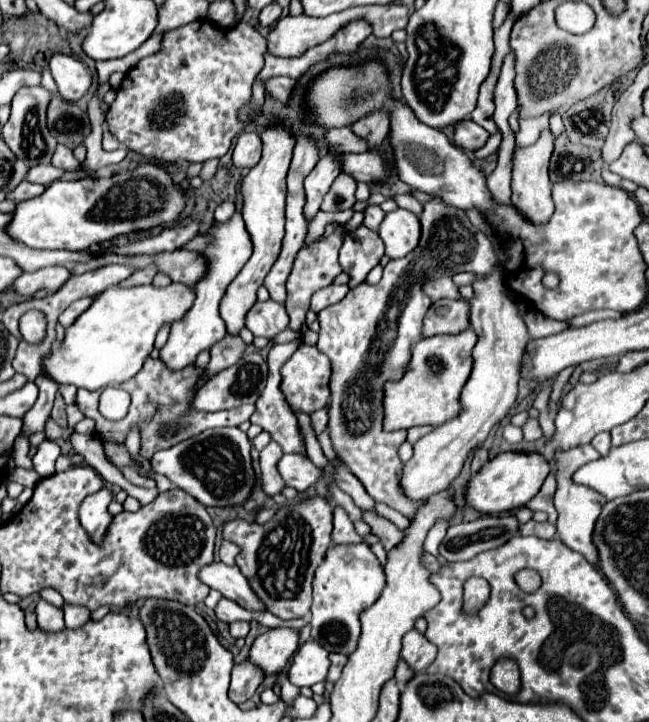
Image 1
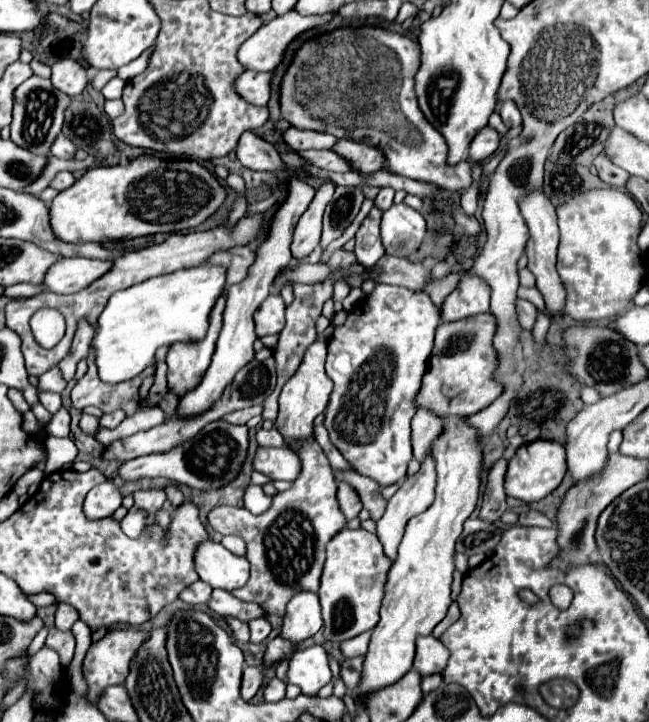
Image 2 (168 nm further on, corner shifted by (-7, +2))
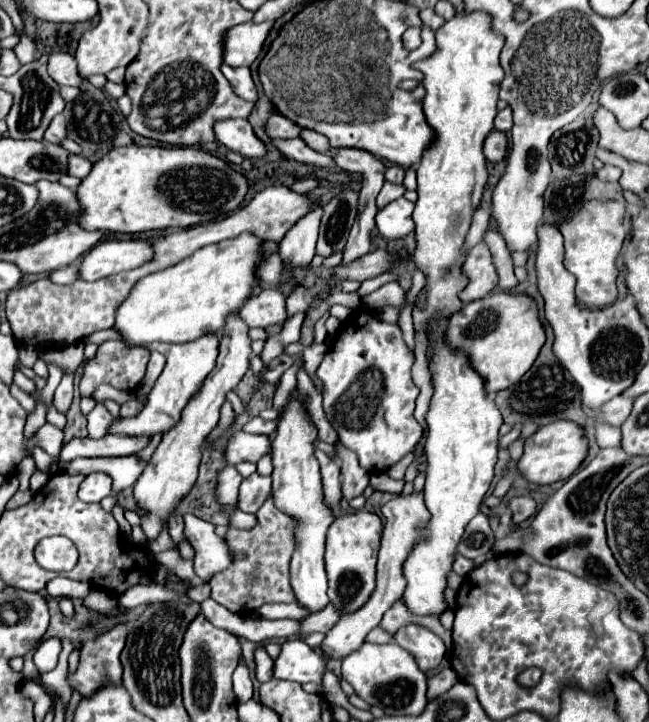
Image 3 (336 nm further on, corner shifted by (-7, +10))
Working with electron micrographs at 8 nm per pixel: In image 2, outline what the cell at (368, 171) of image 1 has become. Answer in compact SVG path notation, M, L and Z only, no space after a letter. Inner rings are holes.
M300 151L300 155L306 161L310 161L312 165L316 165L320 169L326 169L326 171L338 171L338 173L352 171L352 165L334 151L306 151L306 153Z

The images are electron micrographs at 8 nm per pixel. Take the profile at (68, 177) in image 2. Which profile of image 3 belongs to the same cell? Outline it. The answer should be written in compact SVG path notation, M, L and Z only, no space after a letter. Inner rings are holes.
M70 155L70 169L68 169L70 175L84 179L90 171L92 171L92 163L88 159L84 159L82 155Z

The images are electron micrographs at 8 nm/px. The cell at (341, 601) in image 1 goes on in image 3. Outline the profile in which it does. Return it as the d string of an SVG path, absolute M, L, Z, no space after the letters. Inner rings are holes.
M356 511L340 515L328 529L326 539L326 573L328 573L328 597L332 605L342 609L342 615L360 609L374 589L376 577L376 553L382 539L382 519L370 511Z

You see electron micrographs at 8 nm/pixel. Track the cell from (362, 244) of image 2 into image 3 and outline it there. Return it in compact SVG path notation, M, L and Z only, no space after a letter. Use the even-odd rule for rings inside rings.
M384 181L384 187L378 195L378 209L382 209L384 205L388 205L390 201L402 197L406 193L406 187L404 185L396 185L396 183L390 183L390 181Z

